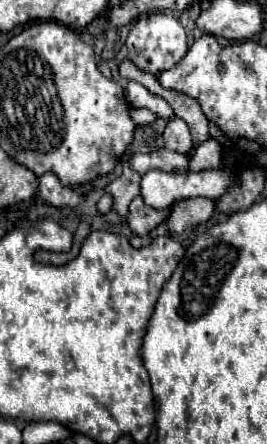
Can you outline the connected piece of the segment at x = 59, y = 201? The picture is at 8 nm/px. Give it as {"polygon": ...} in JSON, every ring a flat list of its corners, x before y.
{"polygon":[[45,173,39,177,39,189,37,189,37,195,35,195,37,201,43,201,51,207,75,207,79,205,85,195,73,191,71,187,65,187,65,185,59,185,59,179,57,175,53,173]]}

